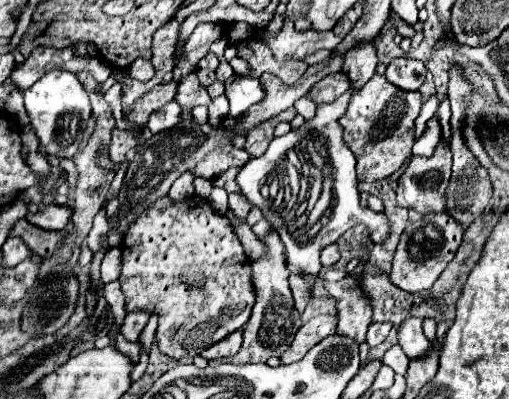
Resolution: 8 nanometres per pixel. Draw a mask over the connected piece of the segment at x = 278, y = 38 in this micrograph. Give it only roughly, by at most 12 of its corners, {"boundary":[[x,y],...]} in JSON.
{"boundary":[[284,20],[276,34],[260,28],[258,38],[278,62],[304,60],[322,48],[334,50],[332,30],[296,32]]}

